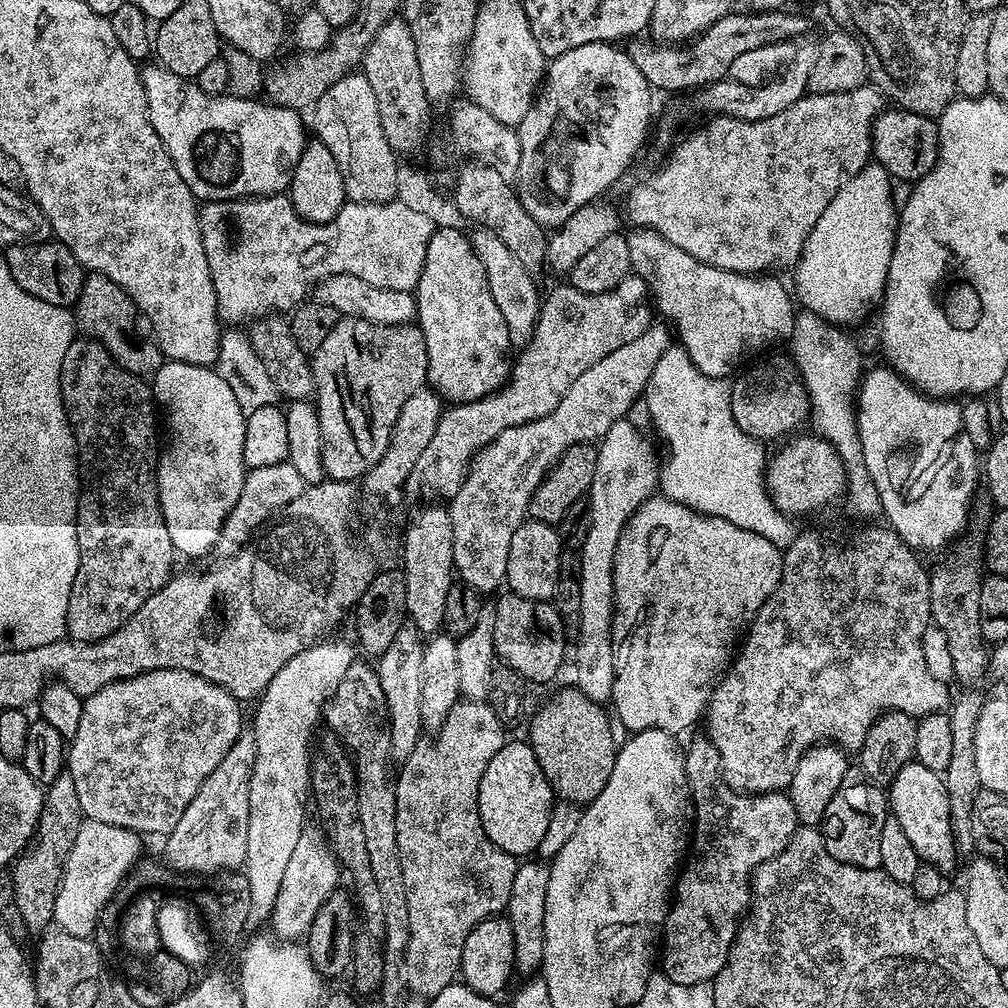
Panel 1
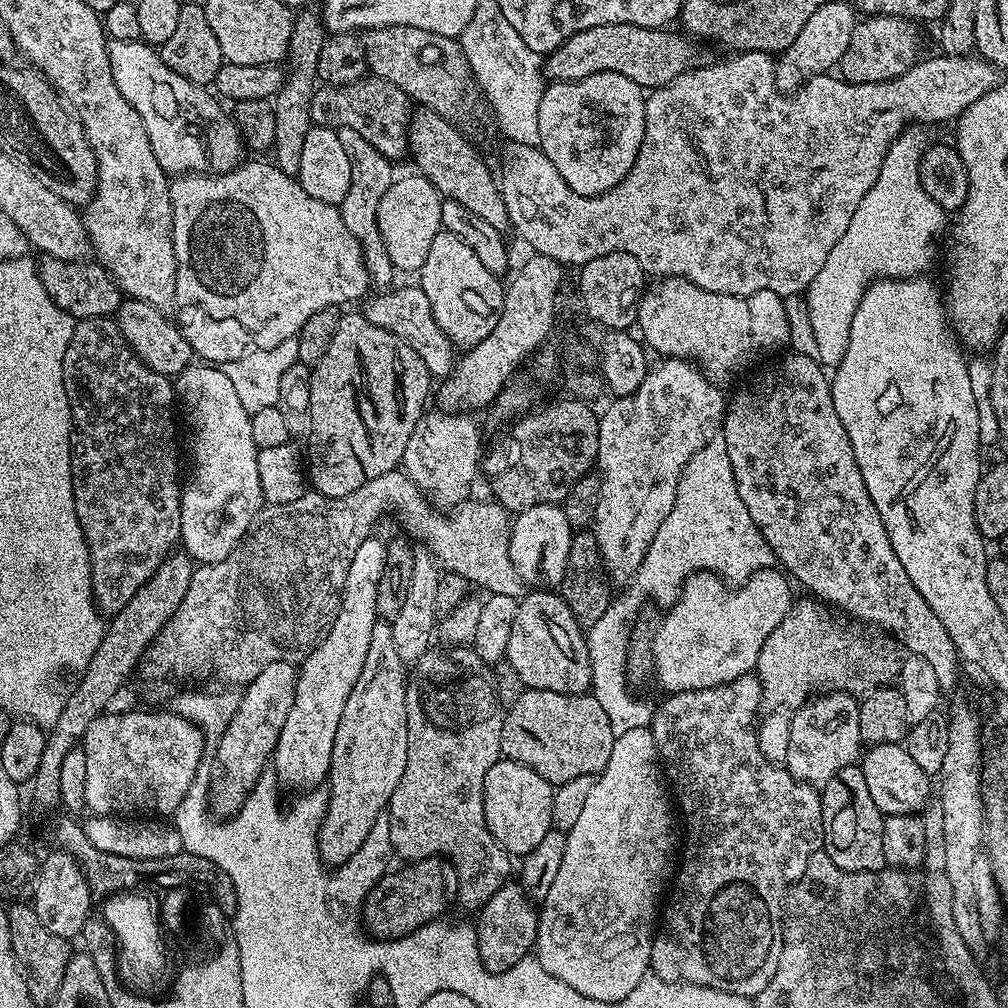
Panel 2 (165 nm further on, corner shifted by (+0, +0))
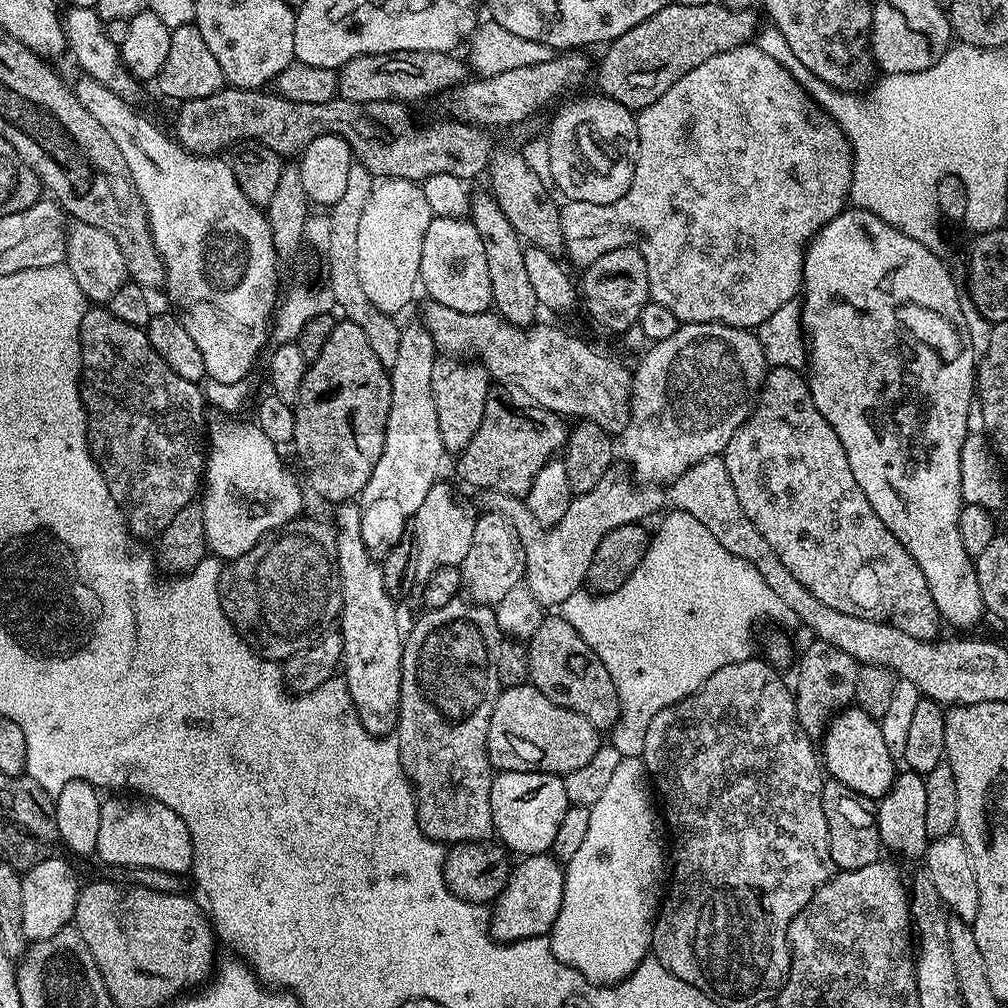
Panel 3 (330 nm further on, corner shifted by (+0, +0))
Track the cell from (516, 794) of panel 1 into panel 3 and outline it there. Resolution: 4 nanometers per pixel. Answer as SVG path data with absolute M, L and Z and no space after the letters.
M496 772L492 777L490 790L490 814L492 826L499 843L509 853L520 852L521 857L539 856L547 853L554 842L554 834L558 834L558 826L562 823L562 814L570 807L566 798L564 777L552 772Z

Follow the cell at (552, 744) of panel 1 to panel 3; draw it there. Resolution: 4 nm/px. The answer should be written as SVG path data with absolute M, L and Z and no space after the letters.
M525 682L504 688L494 702L486 734L488 760L496 772L552 772L565 777L594 758L602 746L600 736L601 729L595 728L588 717L558 706L531 682Z

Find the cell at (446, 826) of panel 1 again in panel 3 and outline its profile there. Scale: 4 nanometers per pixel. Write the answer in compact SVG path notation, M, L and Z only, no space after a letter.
M468 598L451 600L446 606L429 608L423 614L403 637L400 707L394 729L402 770L411 779L416 793L416 813L422 834L445 846L484 842L494 832L490 814L494 769L488 760L486 734L494 702L502 691L498 669L492 661L494 646L502 643L502 633L496 624L495 611Z

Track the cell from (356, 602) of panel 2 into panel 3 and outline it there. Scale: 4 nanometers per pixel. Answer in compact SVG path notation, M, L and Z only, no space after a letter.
M423 323L404 324L398 338L398 359L390 369L392 385L390 386L390 414L386 418L382 456L374 465L370 482L360 491L358 503L362 514L362 542L366 542L369 552L383 554L405 539L406 529L415 516L418 506L426 499L430 486L438 482L440 463L446 459L442 434L438 430L438 410L434 410L434 394L430 390L430 370L438 358L436 343L430 338Z

